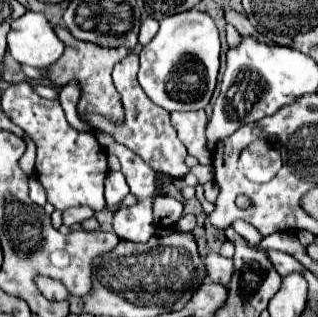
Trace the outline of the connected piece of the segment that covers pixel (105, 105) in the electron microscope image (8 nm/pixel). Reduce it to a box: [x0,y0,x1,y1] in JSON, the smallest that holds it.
[48,28,130,122]

